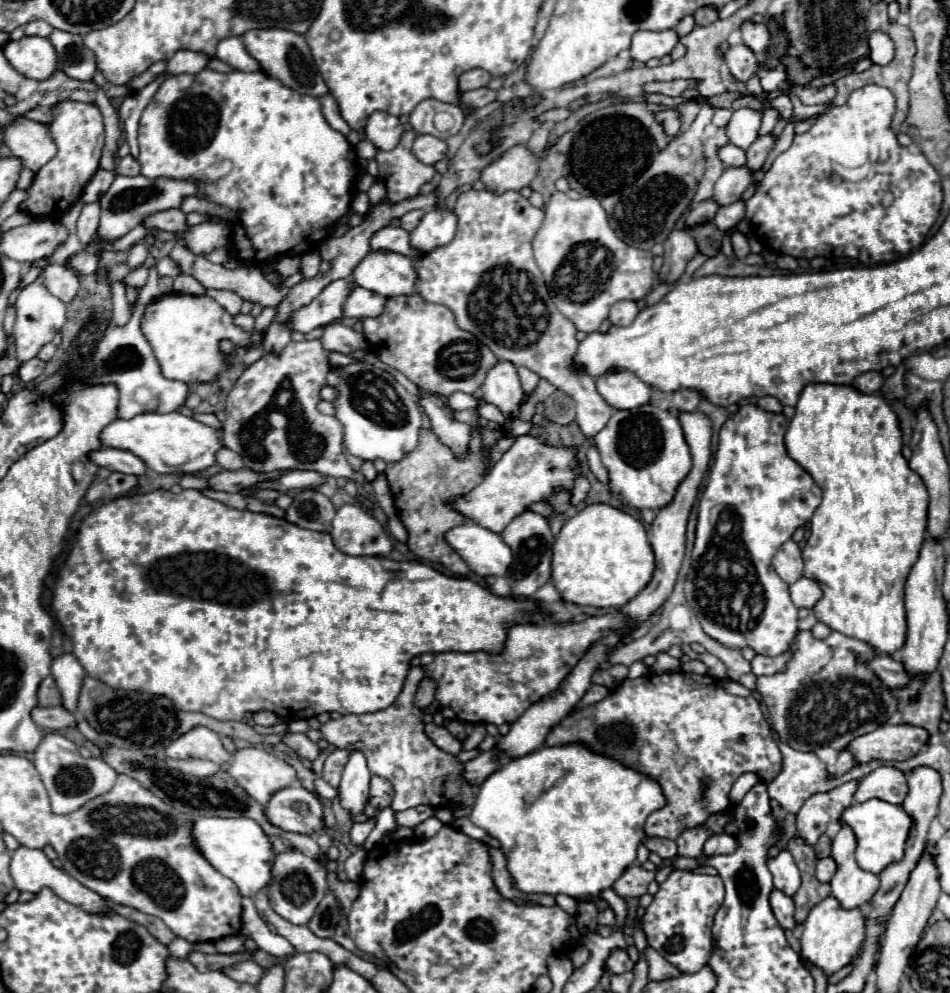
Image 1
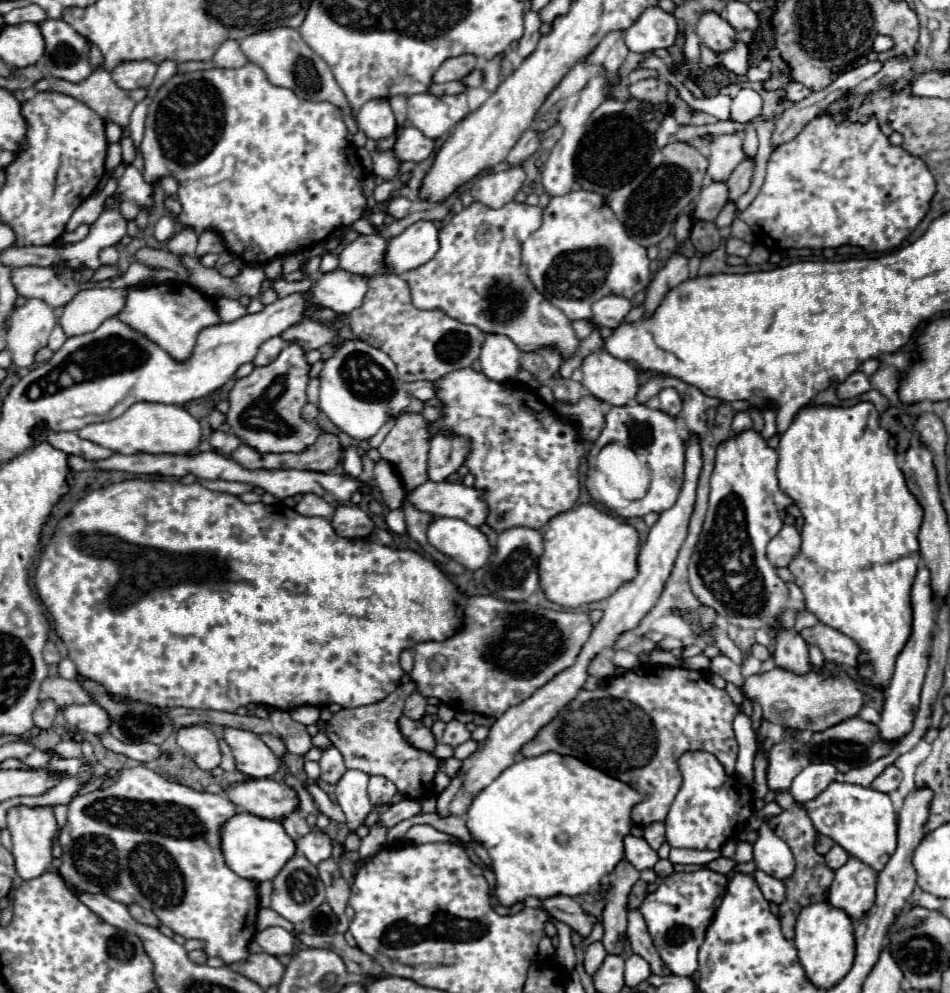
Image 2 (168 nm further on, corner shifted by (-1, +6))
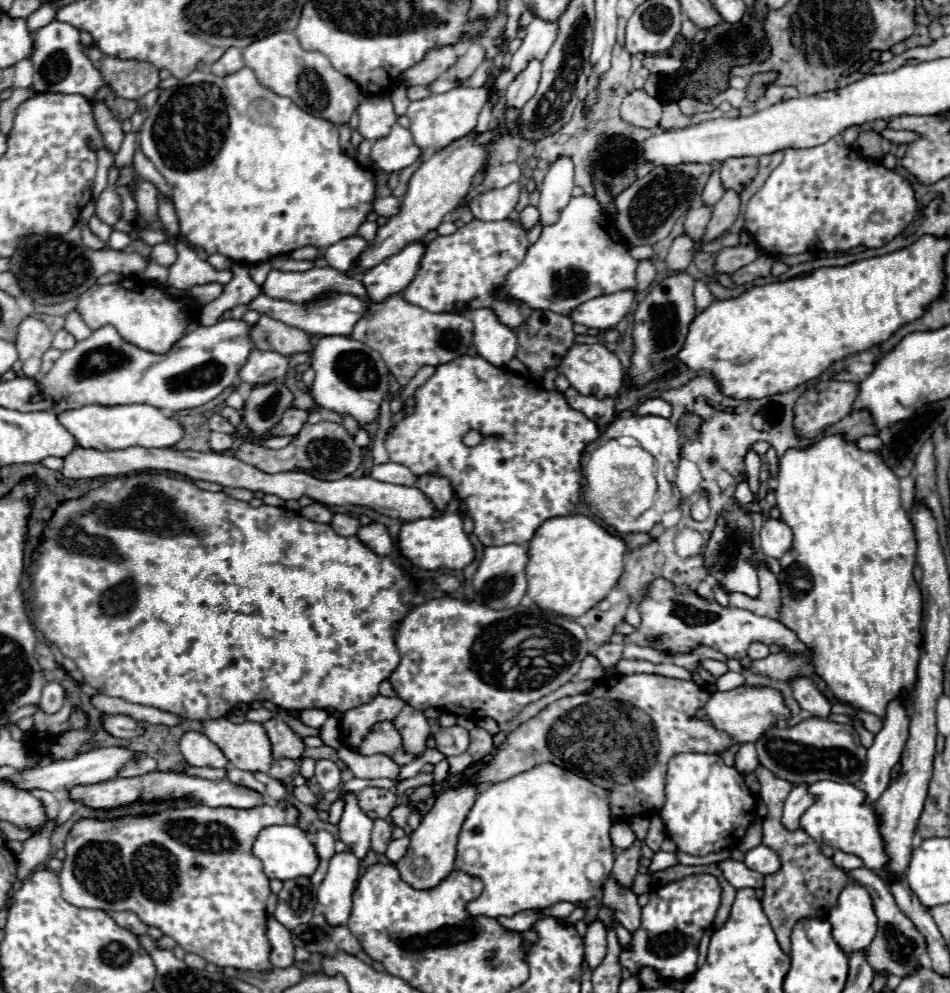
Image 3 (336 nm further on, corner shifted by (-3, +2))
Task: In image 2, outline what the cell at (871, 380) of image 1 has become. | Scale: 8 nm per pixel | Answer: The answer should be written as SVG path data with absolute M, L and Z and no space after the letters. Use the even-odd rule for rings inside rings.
M854 372L850 374L844 382L840 382L836 386L836 396L840 400L848 400L848 398L856 398L864 392L870 390L870 382L868 382L868 376L862 374L862 372Z

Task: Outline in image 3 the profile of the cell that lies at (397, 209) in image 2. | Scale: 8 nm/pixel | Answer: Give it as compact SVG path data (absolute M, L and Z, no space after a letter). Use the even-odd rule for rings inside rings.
M382 196L374 202L374 212L378 216L396 216L398 214L398 208L400 208L400 200L396 196Z

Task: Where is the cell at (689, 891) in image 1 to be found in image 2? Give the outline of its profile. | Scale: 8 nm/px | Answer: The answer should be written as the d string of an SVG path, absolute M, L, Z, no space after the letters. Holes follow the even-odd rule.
M694 870L694 872L674 872L664 878L656 892L646 896L640 906L640 912L646 920L648 932L654 940L654 946L660 950L660 958L666 968L678 976L692 976L698 970L698 948L704 942L706 928L714 914L714 900L726 886L726 876L712 870Z

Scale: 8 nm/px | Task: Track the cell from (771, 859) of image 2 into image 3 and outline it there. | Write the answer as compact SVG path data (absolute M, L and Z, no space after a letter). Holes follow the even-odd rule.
M764 844L752 848L746 854L744 864L750 870L756 870L760 874L774 874L774 872L778 872L778 868L782 868L782 862L778 860L778 854L774 850L770 850L768 846L764 846Z

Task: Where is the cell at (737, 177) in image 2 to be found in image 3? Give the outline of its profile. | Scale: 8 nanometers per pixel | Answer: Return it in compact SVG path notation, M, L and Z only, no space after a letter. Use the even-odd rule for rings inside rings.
M726 190L722 200L714 204L714 214L706 228L706 234L702 236L702 242L710 242L722 236L734 224L738 212L740 212L740 194L734 190Z

